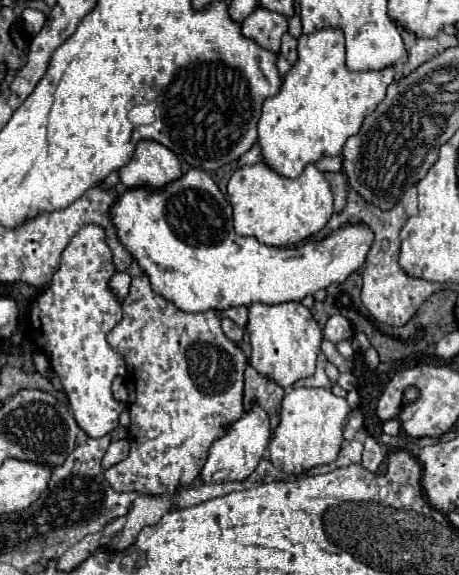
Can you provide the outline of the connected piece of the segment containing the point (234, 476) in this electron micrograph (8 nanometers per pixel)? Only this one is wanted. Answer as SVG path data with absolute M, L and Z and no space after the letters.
M252 402L252 408L248 412L244 412L242 418L232 422L226 428L226 434L222 438L214 440L214 444L210 446L208 460L206 460L202 474L200 474L202 482L204 484L216 484L216 482L228 482L228 480L238 480L238 482L246 480L256 470L260 458L264 456L268 442L270 442L268 414L258 402Z

